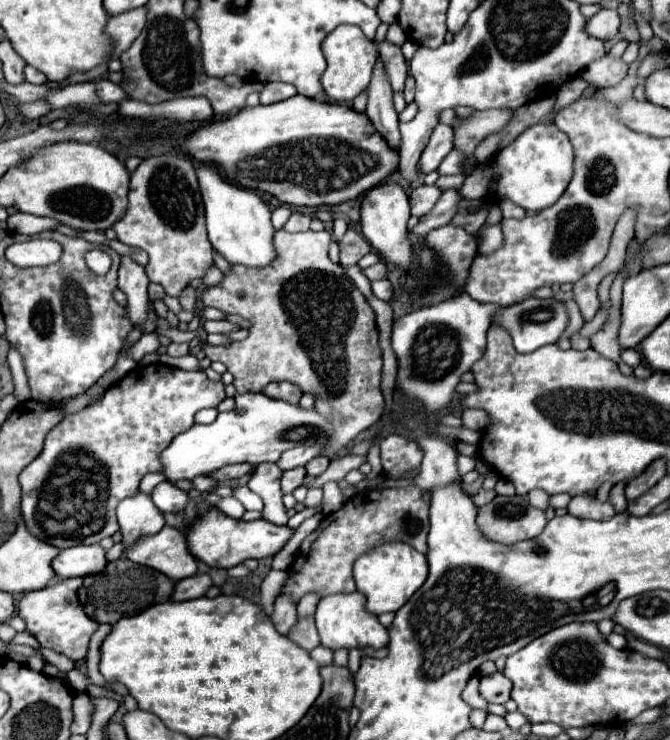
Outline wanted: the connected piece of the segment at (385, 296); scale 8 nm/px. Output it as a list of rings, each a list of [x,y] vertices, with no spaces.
[[[382,279],[374,283],[371,282],[371,290],[377,298],[386,302],[388,302],[394,295],[393,287],[387,279]]]

